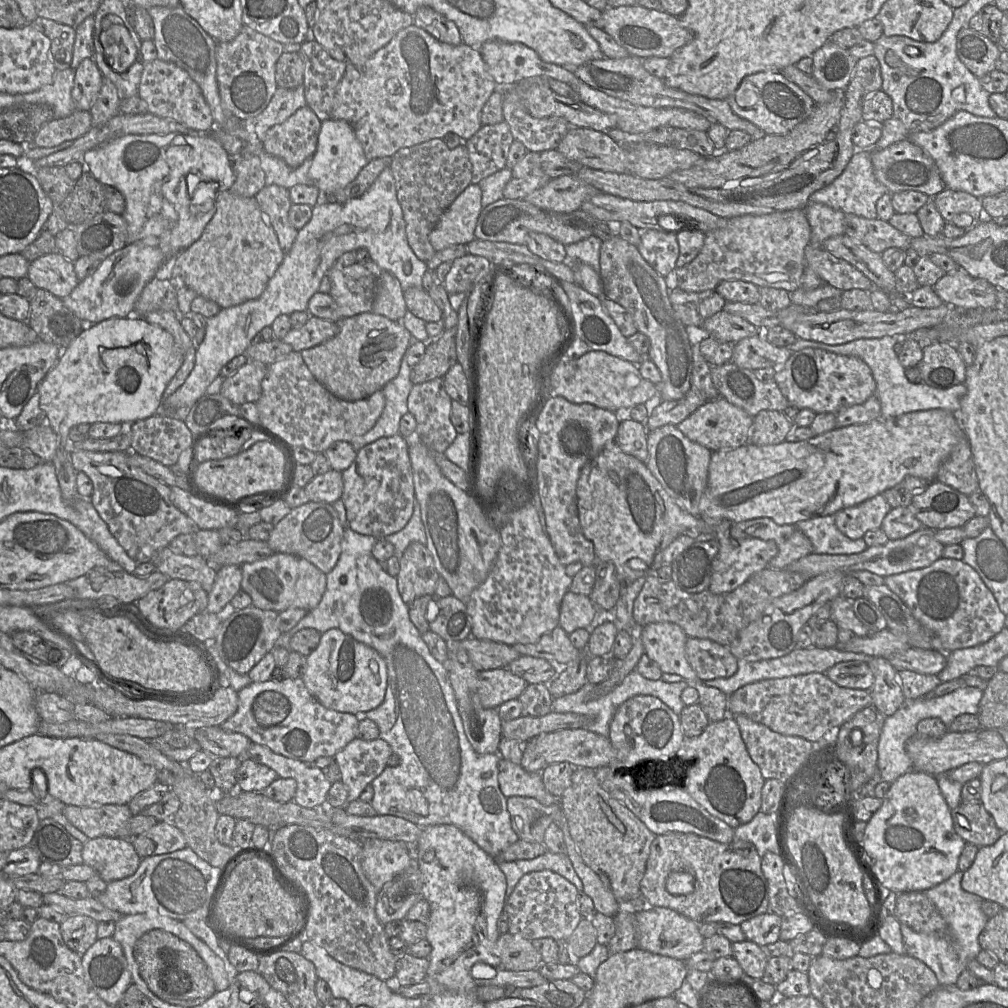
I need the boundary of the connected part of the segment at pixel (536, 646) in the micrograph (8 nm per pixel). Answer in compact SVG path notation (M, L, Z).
M557 626L535 643L520 643L512 647L520 656L543 658L559 669L570 665L582 654L582 651L573 646L568 635L561 626Z

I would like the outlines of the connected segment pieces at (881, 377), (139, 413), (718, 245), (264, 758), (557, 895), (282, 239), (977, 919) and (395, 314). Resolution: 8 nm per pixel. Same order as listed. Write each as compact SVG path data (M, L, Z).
M884 336L881 338L860 338L844 344L829 345L821 342L804 340L798 338L793 344L789 345L791 351L799 351L804 348L818 348L835 354L856 356L863 360L871 369L873 378L876 382L876 396L881 405L882 419L896 417L908 412L923 411L930 409L944 409L959 414L961 399L967 392L964 383L960 383L948 388L935 388L928 384L912 383L905 375L905 368L901 365L898 354L894 350L894 345L900 336Z
M111 317L87 324L86 329L62 350L57 363L36 390L40 394L39 405L46 414L46 422L59 436L59 445L69 452L72 452L69 432L77 424L136 422L155 415L164 390L184 359L173 336L145 318Z
M805 209L736 216L728 219L725 227L704 234L704 245L697 257L690 264L676 267L667 277L670 280L670 290L715 290L721 282L727 280L742 280L759 288L772 287L788 292L801 287L805 270L805 248L811 239L811 226Z
M254 742L250 744L246 756L268 766L280 778L295 779L297 790L293 801L298 805L304 808L326 805L331 783L320 768L277 754L268 747Z
M540 870L525 874L519 880L504 904L509 918L509 933L525 940L552 938L566 941L579 924L582 916L577 904L576 887L567 879L551 870Z
M278 185L265 186L256 194L255 199L273 228L280 247L284 253L289 252L298 234L288 219L292 205L289 189Z
M957 871L937 886L918 891L926 894L944 918L948 926L946 933L919 933L905 924L900 926L906 954L925 963L935 973L940 986L956 985L961 972L967 969L971 960L977 958L982 950L979 935L989 920L981 907L983 899L961 887L963 873Z
M387 271L379 277L372 305L372 313L402 323L407 311L403 290L399 280Z

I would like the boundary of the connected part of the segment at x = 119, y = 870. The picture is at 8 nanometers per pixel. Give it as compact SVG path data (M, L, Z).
M113 837L88 839L83 844L82 858L107 883L135 874L142 859L130 838Z

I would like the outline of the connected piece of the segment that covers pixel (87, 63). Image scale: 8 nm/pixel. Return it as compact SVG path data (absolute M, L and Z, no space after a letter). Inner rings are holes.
M93 58L81 61L75 70L72 99L76 110L90 111L95 103L103 81L103 75Z

